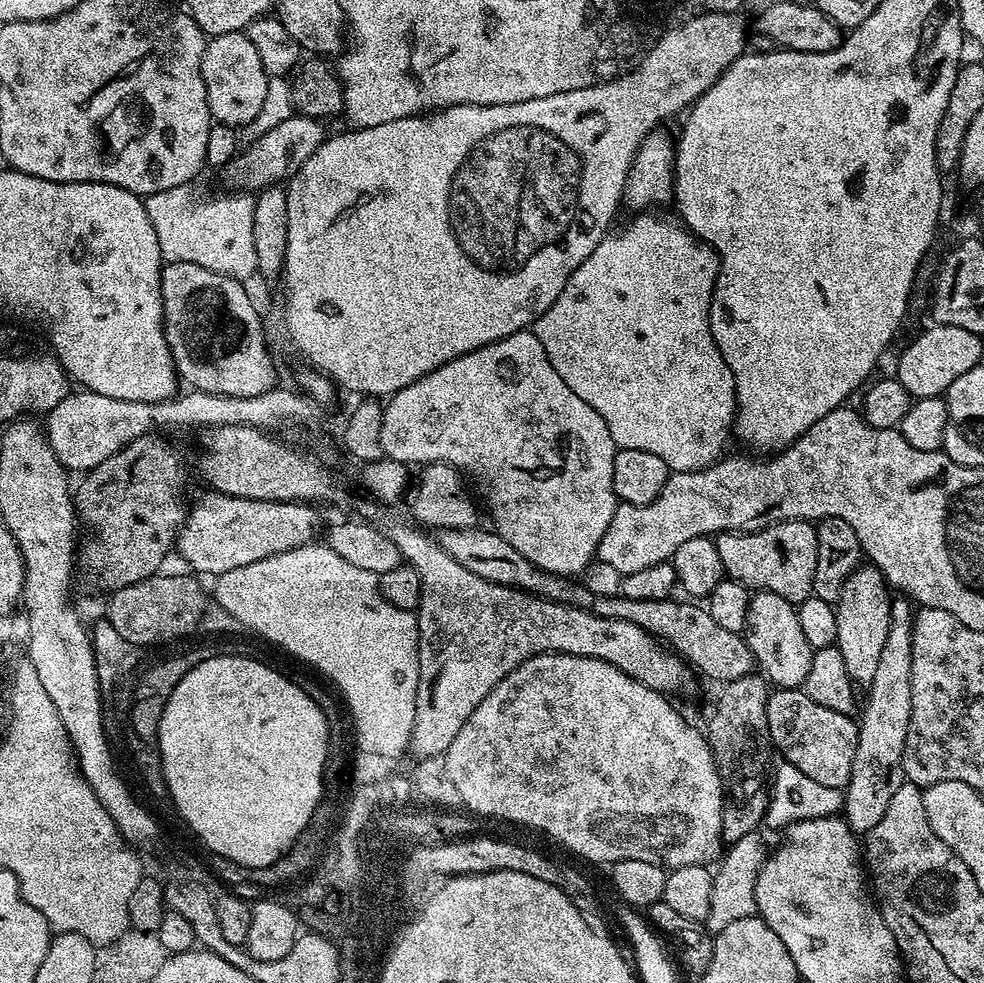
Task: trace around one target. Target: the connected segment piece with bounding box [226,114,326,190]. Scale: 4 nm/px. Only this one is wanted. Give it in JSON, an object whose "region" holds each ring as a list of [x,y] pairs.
{"region":[[[294,114],[272,130],[267,130],[266,134],[249,143],[236,159],[227,165],[226,173],[228,172],[229,178],[238,187],[235,189],[259,190],[268,188],[271,184],[287,181],[302,166],[302,162],[306,162],[306,158],[310,158],[310,154],[314,154],[318,146],[324,144],[326,139],[324,126],[326,126],[324,120]]]}

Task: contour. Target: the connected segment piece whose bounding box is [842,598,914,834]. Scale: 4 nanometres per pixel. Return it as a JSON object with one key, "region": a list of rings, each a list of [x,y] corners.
{"region":[[[893,599],[890,610],[890,634],[886,634],[886,642],[882,646],[882,659],[878,662],[874,682],[866,688],[868,701],[865,704],[863,701],[862,711],[858,716],[858,750],[854,750],[854,770],[850,770],[850,782],[844,792],[842,813],[843,819],[847,820],[853,832],[857,834],[866,834],[871,828],[878,826],[882,814],[886,814],[886,806],[890,806],[890,798],[894,798],[894,794],[898,794],[898,790],[906,783],[902,754],[906,746],[912,705],[910,646],[913,615],[913,605],[907,599]]]}

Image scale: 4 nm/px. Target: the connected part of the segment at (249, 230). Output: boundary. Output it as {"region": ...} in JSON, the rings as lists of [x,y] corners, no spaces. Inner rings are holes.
{"region":[[[183,184],[143,197],[154,234],[158,234],[161,257],[168,262],[194,262],[198,266],[206,266],[206,270],[248,282],[258,272],[258,254],[254,250],[254,198],[248,194],[234,194],[238,196],[196,200],[192,190]]]}

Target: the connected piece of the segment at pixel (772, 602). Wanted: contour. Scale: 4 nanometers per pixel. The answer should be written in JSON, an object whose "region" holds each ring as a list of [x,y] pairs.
{"region":[[[753,591],[748,597],[748,617],[742,635],[750,646],[753,661],[759,671],[776,688],[803,689],[806,674],[810,674],[814,649],[802,634],[796,609],[797,605],[778,594]]]}

